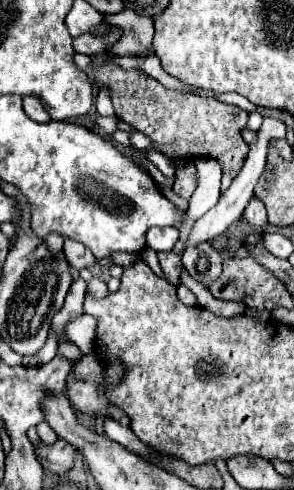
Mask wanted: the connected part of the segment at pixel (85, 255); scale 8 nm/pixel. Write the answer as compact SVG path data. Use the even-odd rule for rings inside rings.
M64 240L64 254L70 262L72 268L76 270L82 270L82 268L90 268L96 264L96 258L94 254L88 248L84 248L80 242L74 242L74 240Z

